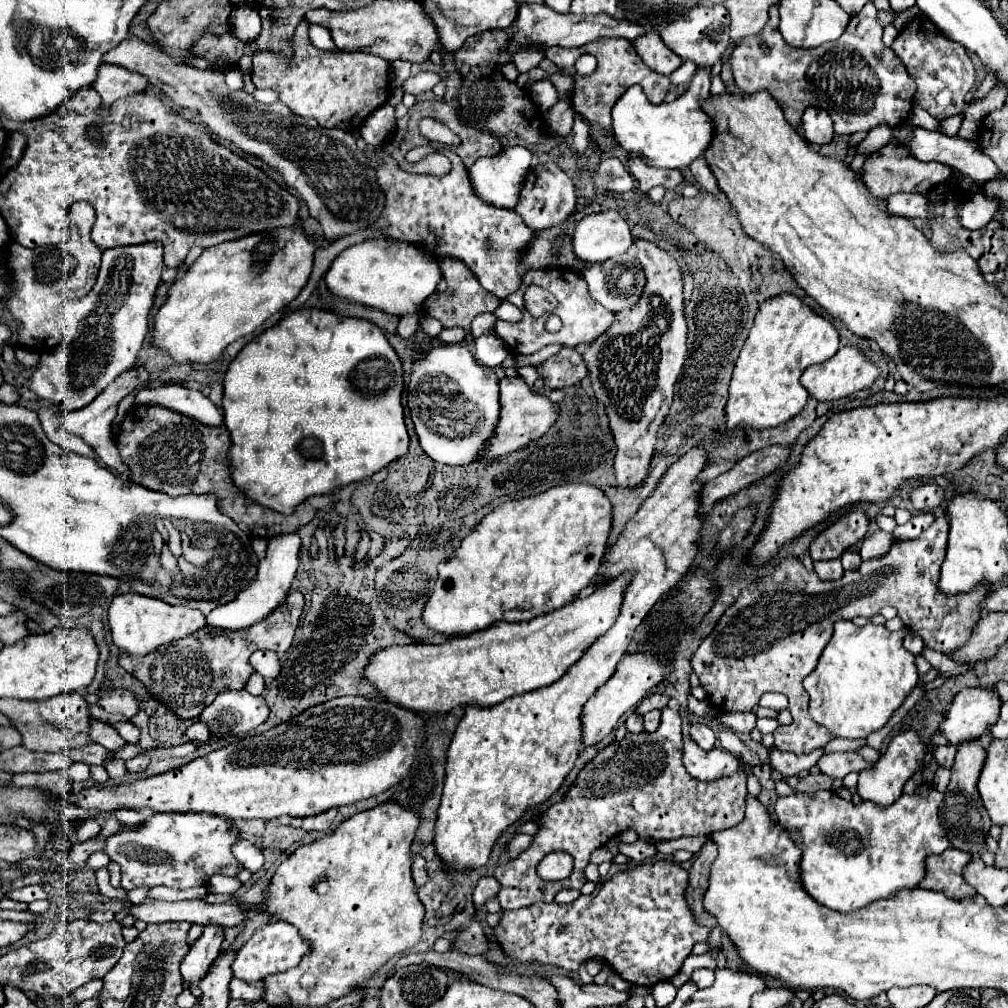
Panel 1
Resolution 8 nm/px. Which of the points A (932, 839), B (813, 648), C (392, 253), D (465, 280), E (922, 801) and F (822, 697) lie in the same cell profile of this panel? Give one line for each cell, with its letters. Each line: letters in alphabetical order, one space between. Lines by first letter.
A E
B
C
D
F

